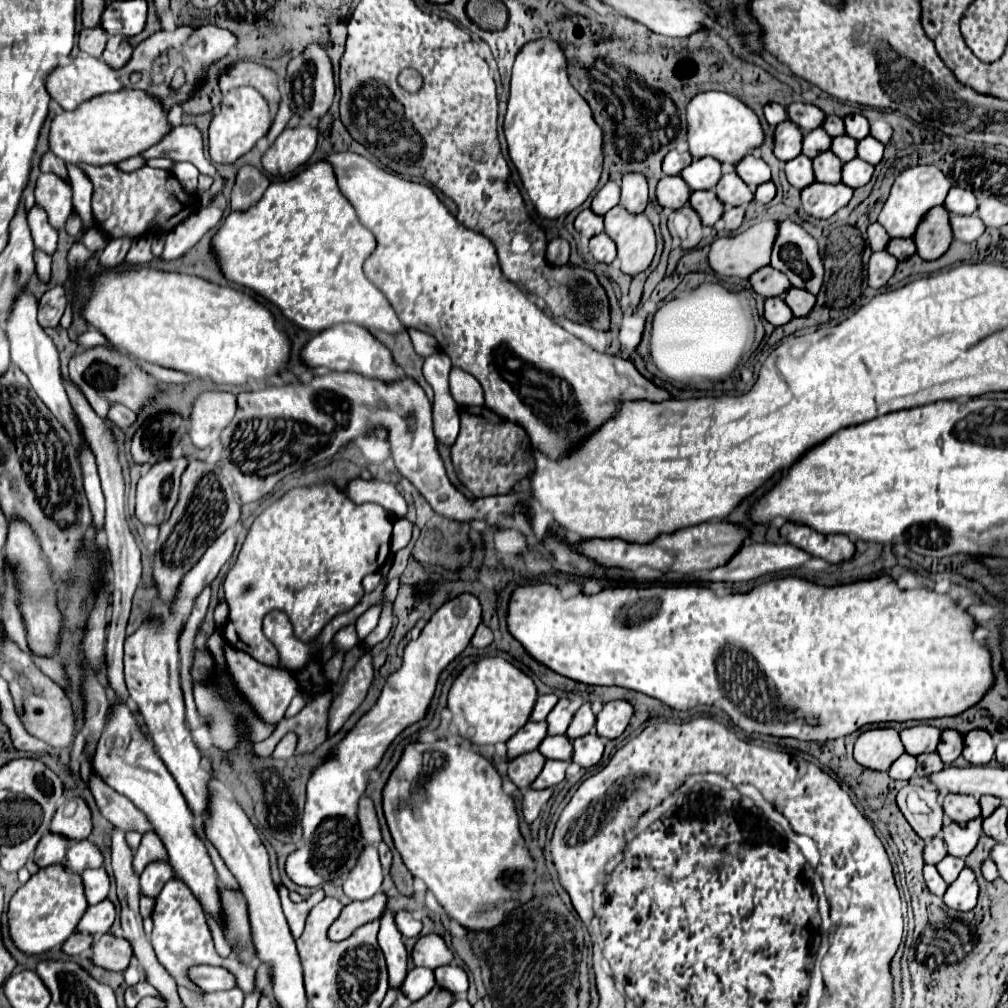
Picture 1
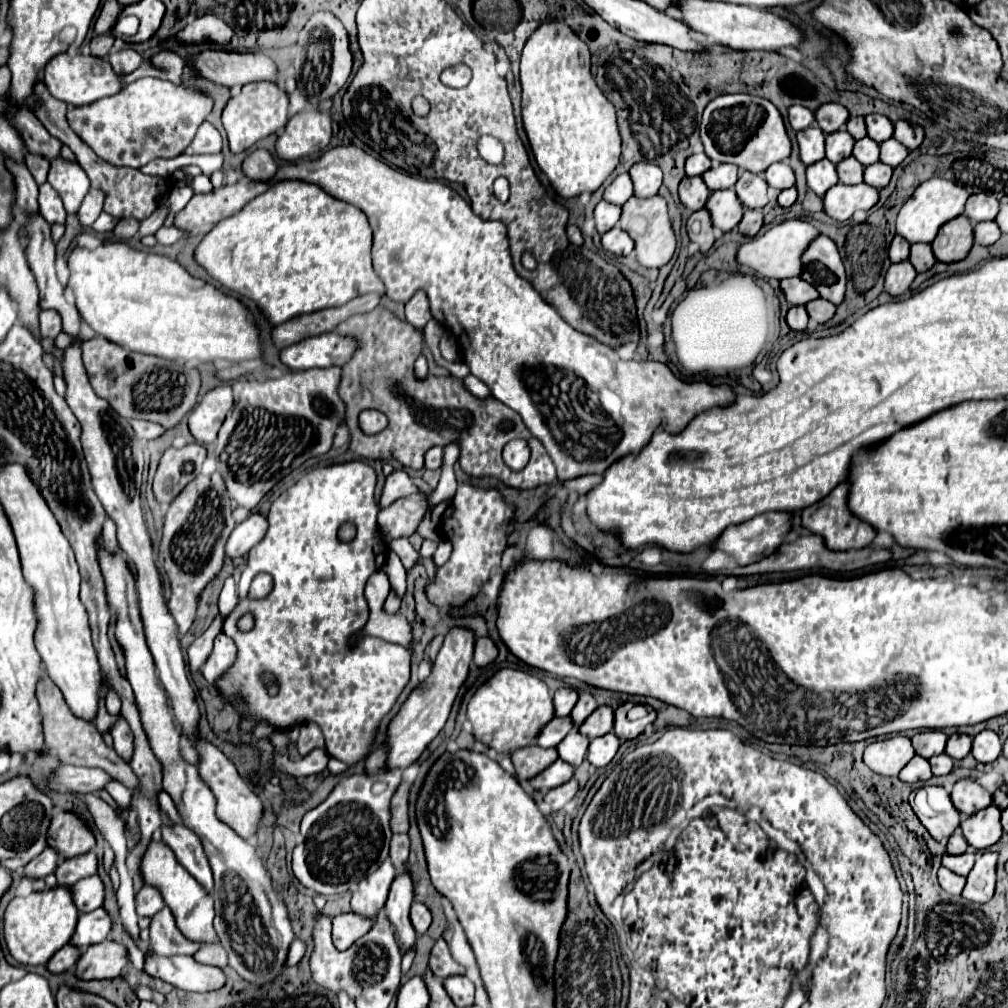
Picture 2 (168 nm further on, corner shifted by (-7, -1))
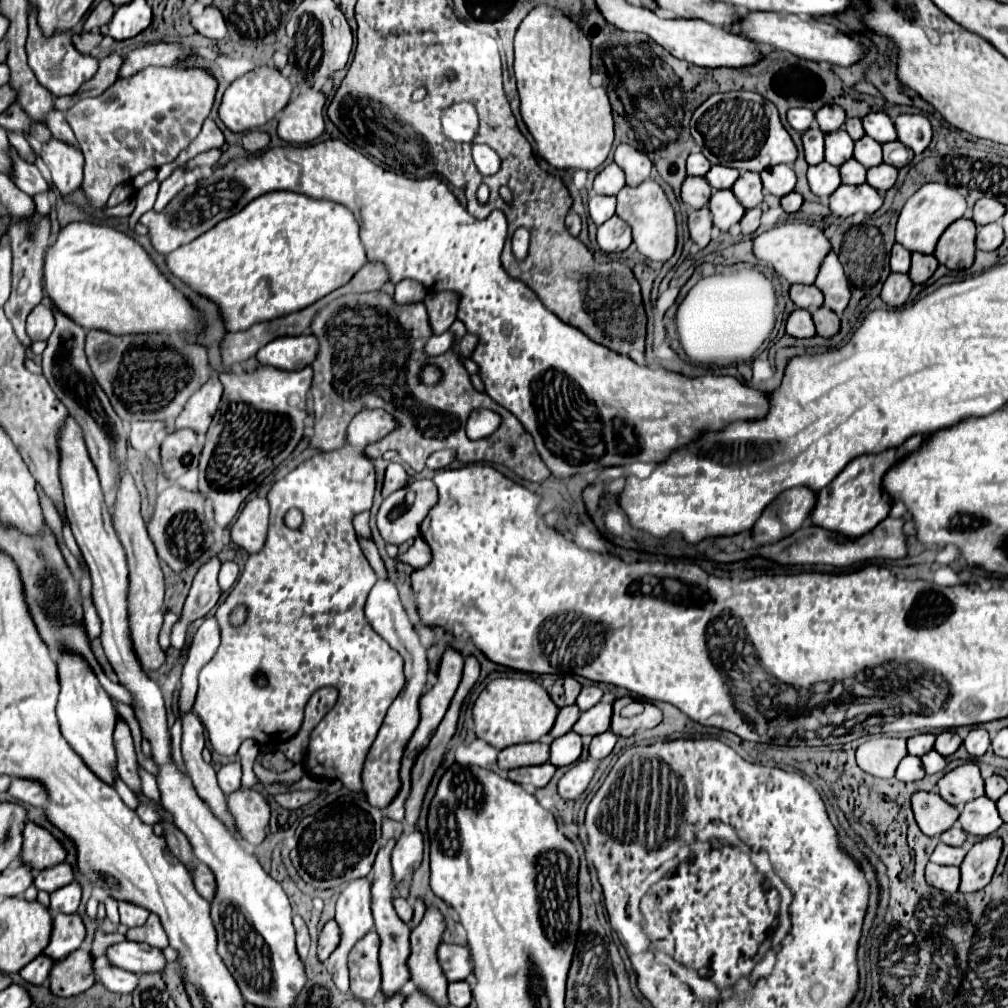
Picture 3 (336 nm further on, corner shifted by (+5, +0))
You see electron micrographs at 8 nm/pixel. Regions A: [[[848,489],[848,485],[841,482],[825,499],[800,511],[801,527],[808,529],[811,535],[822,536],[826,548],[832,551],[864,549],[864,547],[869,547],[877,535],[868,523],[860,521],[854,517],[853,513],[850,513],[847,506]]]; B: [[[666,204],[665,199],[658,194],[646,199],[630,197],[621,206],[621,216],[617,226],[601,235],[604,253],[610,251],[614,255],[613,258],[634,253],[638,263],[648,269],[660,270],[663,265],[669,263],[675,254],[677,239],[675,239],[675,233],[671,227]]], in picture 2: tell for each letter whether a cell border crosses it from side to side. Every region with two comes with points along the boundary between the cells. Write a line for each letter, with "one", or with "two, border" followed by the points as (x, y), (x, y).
A: one
B: two, border (617, 226), (632, 239), (633, 252)

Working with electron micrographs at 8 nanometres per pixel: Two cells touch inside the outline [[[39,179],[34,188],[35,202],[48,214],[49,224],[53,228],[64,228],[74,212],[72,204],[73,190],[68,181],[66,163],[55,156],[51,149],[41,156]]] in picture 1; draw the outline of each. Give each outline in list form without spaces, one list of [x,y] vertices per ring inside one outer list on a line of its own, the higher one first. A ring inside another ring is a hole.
[[[51,149],[41,156],[40,161],[39,168],[41,173],[53,172],[57,176],[68,179],[66,163],[59,156],[55,156]]]
[[[53,172],[42,173],[38,178],[34,188],[35,202],[45,209],[53,228],[64,228],[74,212],[70,181]]]

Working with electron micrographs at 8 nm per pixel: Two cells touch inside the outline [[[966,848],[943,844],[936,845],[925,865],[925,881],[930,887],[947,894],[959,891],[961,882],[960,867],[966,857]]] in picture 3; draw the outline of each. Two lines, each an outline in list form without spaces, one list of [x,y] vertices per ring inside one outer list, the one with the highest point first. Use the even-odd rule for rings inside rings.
[[[941,841],[936,845],[929,861],[943,866],[961,866],[966,853],[966,848],[950,846]]]
[[[928,862],[925,865],[925,881],[930,887],[947,894],[959,891],[961,873],[959,866],[943,866]]]

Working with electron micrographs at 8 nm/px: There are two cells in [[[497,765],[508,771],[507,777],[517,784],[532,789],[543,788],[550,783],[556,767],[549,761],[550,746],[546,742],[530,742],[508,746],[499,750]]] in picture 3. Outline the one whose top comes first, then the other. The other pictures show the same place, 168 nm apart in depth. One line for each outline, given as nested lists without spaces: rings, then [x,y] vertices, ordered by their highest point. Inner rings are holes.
[[[540,741],[516,744],[499,751],[497,765],[505,771],[543,764],[550,757],[550,746]]]
[[[550,761],[536,766],[526,766],[523,768],[515,768],[508,771],[507,777],[517,784],[530,787],[532,789],[543,788],[550,783],[556,772],[556,767]]]

